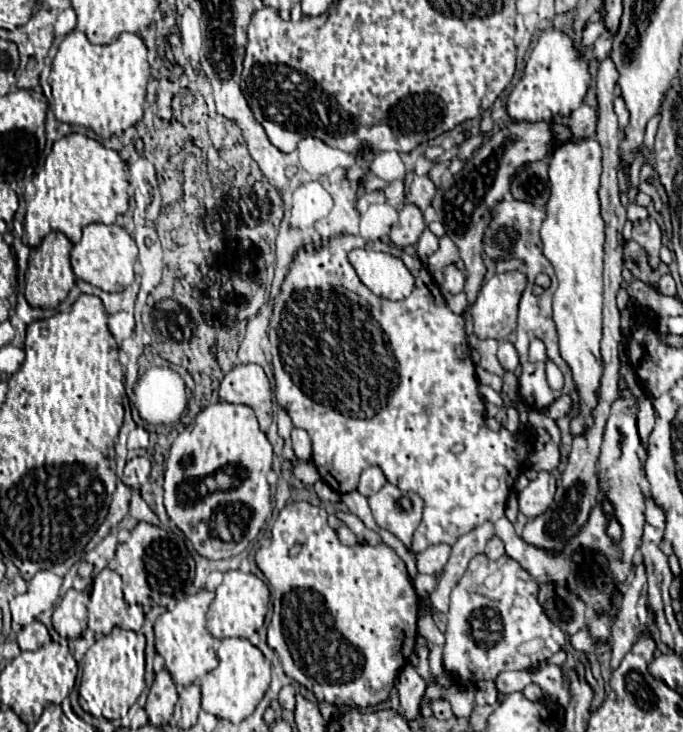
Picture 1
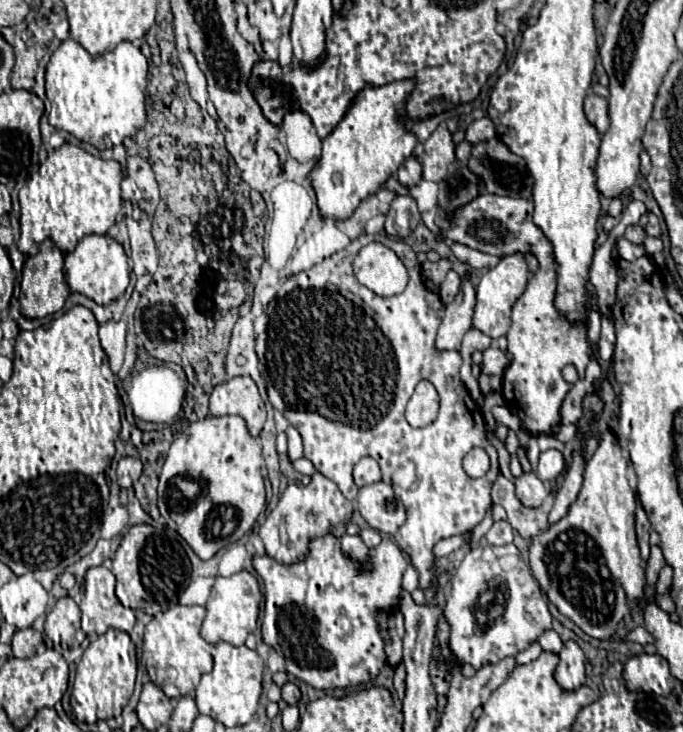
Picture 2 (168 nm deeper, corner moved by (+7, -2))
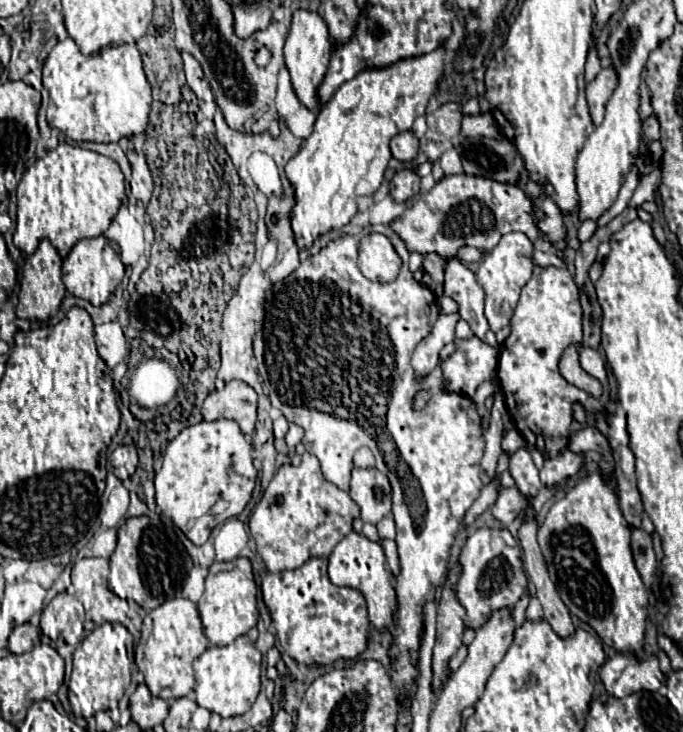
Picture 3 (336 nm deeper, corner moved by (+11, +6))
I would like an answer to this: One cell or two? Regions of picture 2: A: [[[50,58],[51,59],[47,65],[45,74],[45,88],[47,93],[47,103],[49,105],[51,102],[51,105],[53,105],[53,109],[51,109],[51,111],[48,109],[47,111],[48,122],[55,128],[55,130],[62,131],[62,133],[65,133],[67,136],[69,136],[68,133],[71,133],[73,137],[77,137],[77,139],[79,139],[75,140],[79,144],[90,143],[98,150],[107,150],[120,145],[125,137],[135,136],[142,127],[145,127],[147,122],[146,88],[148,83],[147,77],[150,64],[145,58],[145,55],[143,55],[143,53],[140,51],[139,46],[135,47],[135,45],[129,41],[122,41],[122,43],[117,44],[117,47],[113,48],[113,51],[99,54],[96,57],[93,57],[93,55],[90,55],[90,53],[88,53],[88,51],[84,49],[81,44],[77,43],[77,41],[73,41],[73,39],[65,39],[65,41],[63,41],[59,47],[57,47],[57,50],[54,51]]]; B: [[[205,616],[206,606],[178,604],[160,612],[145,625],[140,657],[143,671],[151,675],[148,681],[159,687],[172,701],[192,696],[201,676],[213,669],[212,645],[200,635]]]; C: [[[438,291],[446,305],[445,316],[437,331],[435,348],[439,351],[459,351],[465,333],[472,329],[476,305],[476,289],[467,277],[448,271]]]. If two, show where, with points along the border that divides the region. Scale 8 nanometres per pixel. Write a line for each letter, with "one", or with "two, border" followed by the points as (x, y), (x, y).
A: one
B: one
C: two, border (463, 277), (456, 296), (446, 305)

